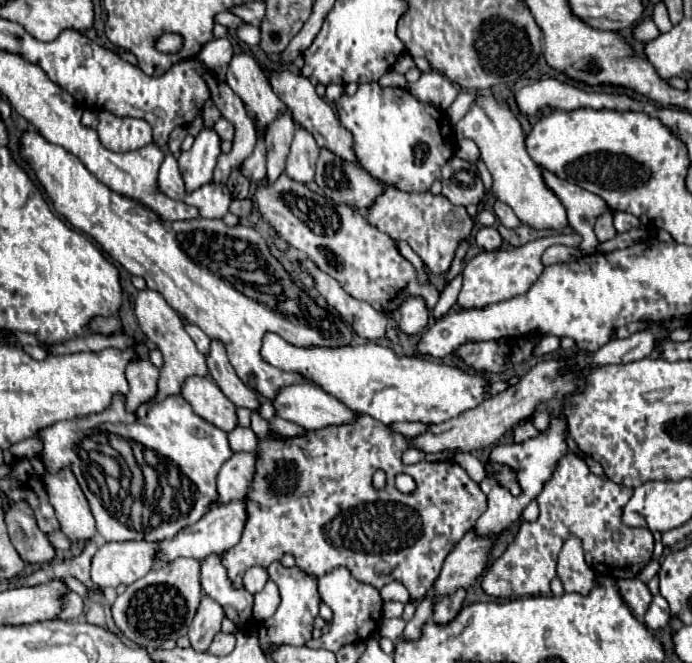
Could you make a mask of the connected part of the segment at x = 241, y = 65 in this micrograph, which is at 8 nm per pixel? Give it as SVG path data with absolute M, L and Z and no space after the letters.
M241 53L233 57L227 71L227 83L241 97L247 115L255 125L257 137L265 135L275 117L287 111L283 101L273 93L259 63L249 55Z

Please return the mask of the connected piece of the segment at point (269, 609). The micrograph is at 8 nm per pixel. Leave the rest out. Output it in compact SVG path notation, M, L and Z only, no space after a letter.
M269 579L265 583L265 587L255 595L255 607L253 607L253 617L255 621L265 621L269 619L275 611L277 611L277 605L281 603L281 597L279 597L279 589L277 585Z

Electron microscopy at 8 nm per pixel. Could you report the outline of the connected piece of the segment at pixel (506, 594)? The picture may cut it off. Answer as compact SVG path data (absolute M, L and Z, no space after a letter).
M567 453L555 467L553 477L545 483L543 491L537 497L539 503L539 519L535 523L523 523L515 541L507 547L507 551L489 567L487 575L481 581L481 587L487 595L491 597L501 597L501 599L509 599L509 597L525 597L525 595L549 595L549 583L557 577L555 567L557 567L557 555L561 551L563 541L567 539L569 533L577 535L583 541L583 549L585 549L585 561L587 565L603 575L615 577L615 579L627 579L627 577L635 577L649 561L653 555L653 535L649 529L631 529L631 527L623 527L619 515L621 515L621 507L629 501L629 497L633 495L633 489L625 487L625 485L617 485L613 481L603 481L601 477L593 475L589 471L589 467L585 465L583 459L579 459L573 453Z

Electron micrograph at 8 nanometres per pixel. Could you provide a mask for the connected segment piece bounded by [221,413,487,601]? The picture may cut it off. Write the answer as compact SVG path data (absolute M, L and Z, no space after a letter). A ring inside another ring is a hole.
M355 415L355 419L349 423L349 425L327 425L325 429L315 429L315 431L305 431L305 435L299 435L299 437L279 437L279 439L259 439L257 443L257 461L255 461L255 477L251 481L251 487L247 491L247 521L245 521L245 527L243 527L243 535L239 539L239 543L225 551L221 555L221 563L225 565L227 573L229 573L229 581L235 589L241 587L241 579L245 575L245 571L249 567L255 567L255 565L261 565L263 569L267 569L273 561L281 561L281 557L285 553L291 553L295 557L295 565L297 569L313 575L313 577L323 577L325 573L331 573L331 569L335 567L347 567L353 577L357 577L359 581L365 581L369 585L373 585L375 589L381 589L383 585L391 583L391 581L399 581L407 587L411 599L419 601L425 597L427 589L433 587L433 581L439 577L439 571L443 567L443 561L445 557L455 549L457 541L461 541L461 537L473 529L475 521L479 519L479 515L487 509L487 497L483 495L483 491L479 489L479 485L475 481L471 481L471 477L455 463L455 461L435 461L435 463L427 463L427 461L421 461L421 463L415 463L415 465L405 465L401 463L401 456L403 452L409 447L411 438L405 437L401 434L392 434L389 431L387 425L383 425L381 421L369 417L369 415ZM377 469L383 469L387 473L387 487L383 491L377 491L373 489L371 485L371 477ZM395 473L407 473L411 475L415 481L417 481L417 491L413 495L403 495L395 489Z

